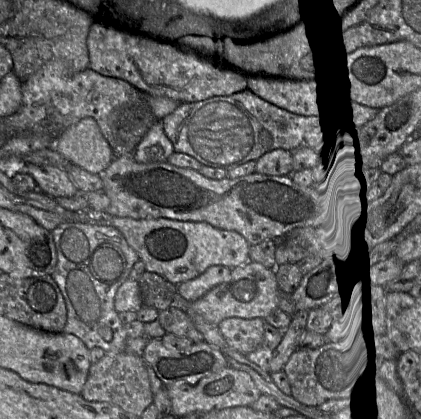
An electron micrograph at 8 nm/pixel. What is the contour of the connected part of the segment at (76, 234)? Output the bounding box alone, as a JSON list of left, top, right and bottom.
[51,221,140,354]

